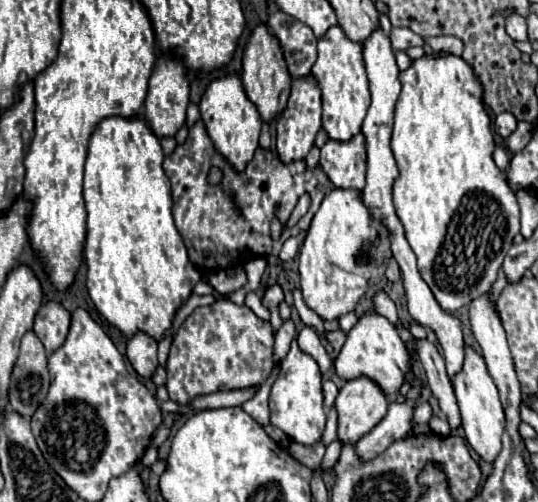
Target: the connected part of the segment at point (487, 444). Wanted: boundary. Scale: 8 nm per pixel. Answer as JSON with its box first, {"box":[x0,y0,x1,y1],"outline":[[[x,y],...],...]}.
{"box":[451,346,505,462],"outline":[[[465,346],[465,366],[457,378],[451,378],[457,404],[461,410],[461,426],[465,430],[465,440],[467,444],[485,460],[485,462],[495,462],[497,454],[501,452],[501,434],[505,428],[505,414],[503,406],[499,402],[499,392],[497,386],[493,384],[493,378],[487,372],[485,360],[475,354],[469,346]]]}

